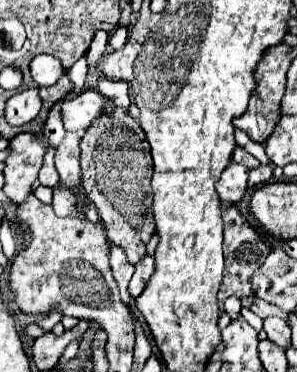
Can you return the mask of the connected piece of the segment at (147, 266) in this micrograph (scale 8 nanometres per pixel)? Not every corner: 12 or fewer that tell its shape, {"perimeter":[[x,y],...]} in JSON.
{"perimeter":[[145,255],[135,265],[129,295],[133,299],[141,295],[155,265],[153,257]]}

